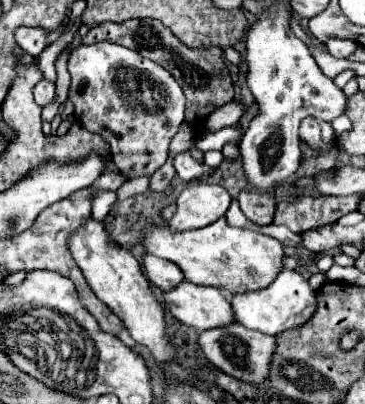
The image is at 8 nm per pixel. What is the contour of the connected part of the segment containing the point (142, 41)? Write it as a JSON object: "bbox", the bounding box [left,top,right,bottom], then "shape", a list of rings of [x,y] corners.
{"bbox":[82,20,234,136],"shape":[[[126,20],[122,24],[114,24],[114,22],[104,22],[96,28],[90,28],[88,34],[82,38],[84,44],[96,44],[96,42],[114,42],[114,44],[122,44],[150,60],[154,60],[156,64],[162,64],[166,70],[172,72],[172,76],[178,80],[178,84],[184,90],[186,96],[186,120],[192,124],[192,128],[196,130],[196,136],[202,136],[202,132],[198,130],[198,124],[204,122],[204,118],[228,104],[234,98],[234,86],[230,80],[230,72],[226,68],[226,62],[222,58],[222,50],[220,48],[188,48],[186,44],[182,44],[160,20]]]}

